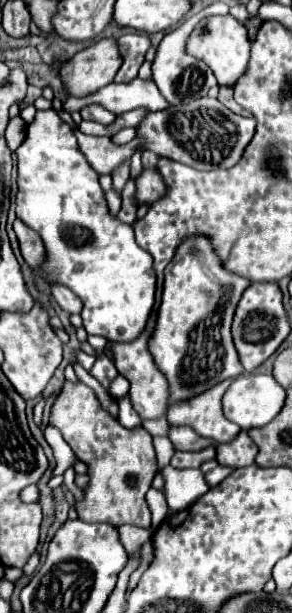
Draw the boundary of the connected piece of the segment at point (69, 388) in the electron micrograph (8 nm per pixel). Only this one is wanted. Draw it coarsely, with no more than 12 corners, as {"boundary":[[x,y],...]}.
{"boundary":[[83,382],[51,424],[87,464],[79,520],[155,530],[151,434],[123,428]]}

